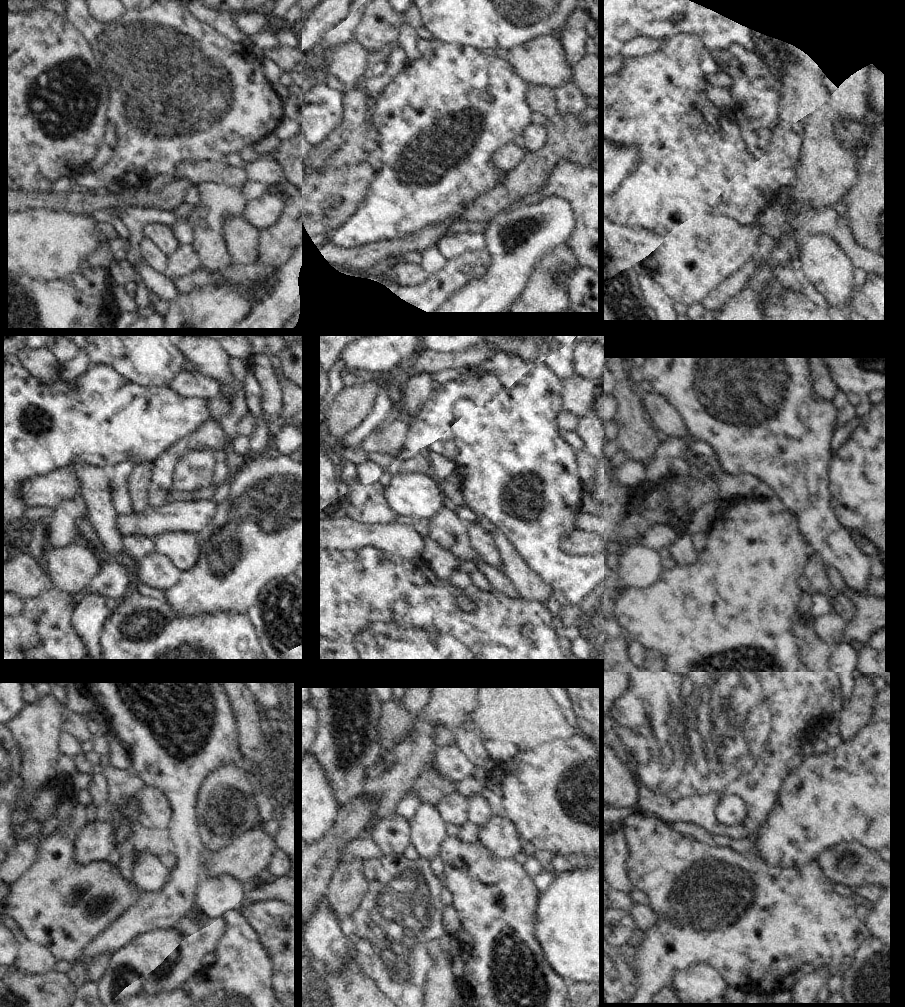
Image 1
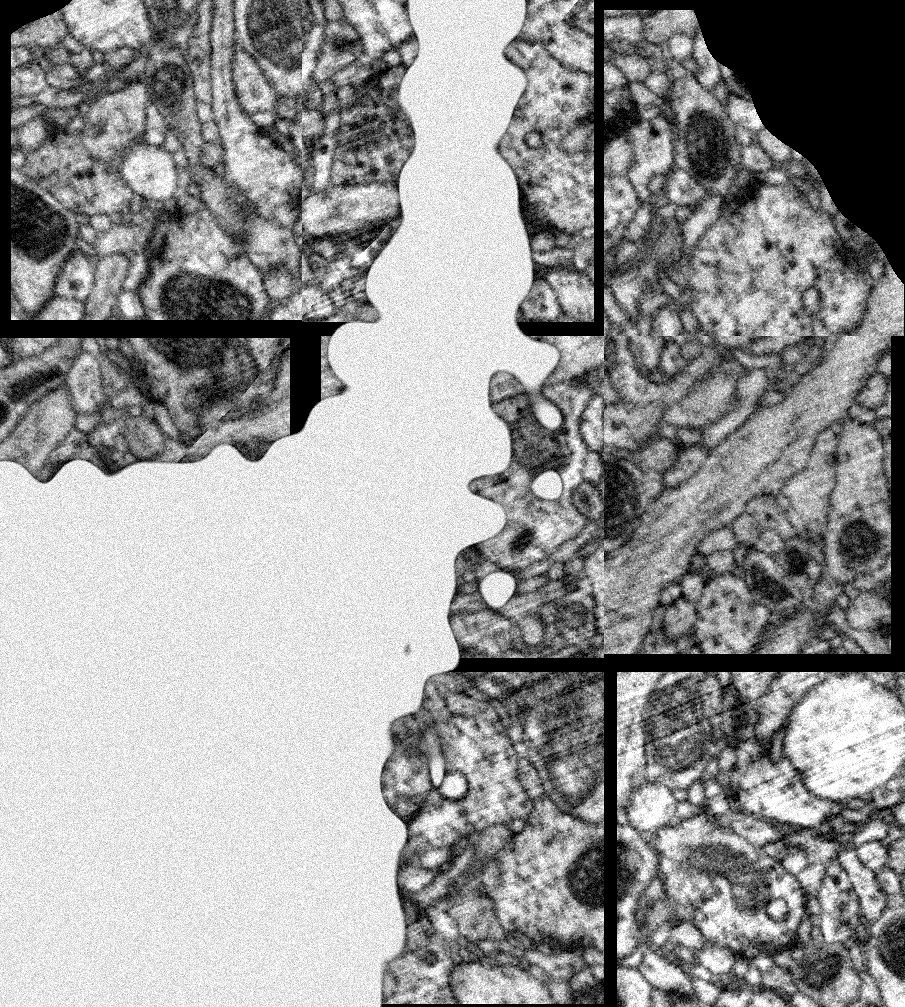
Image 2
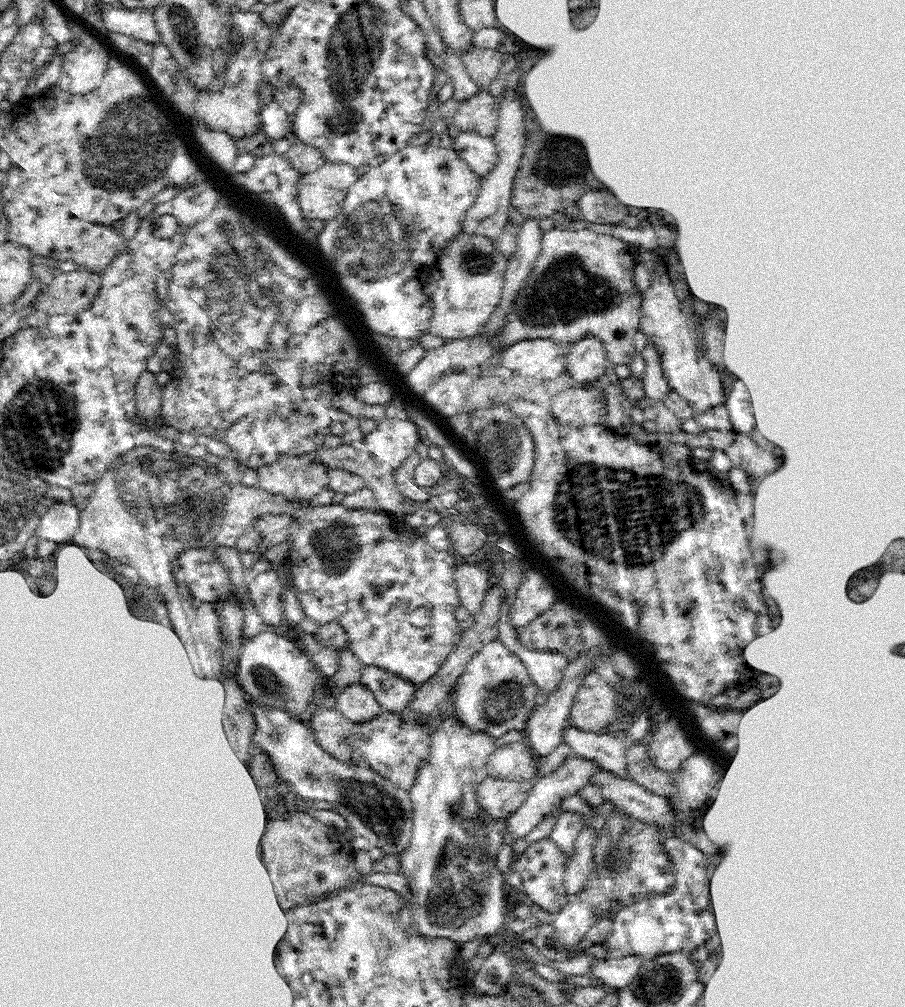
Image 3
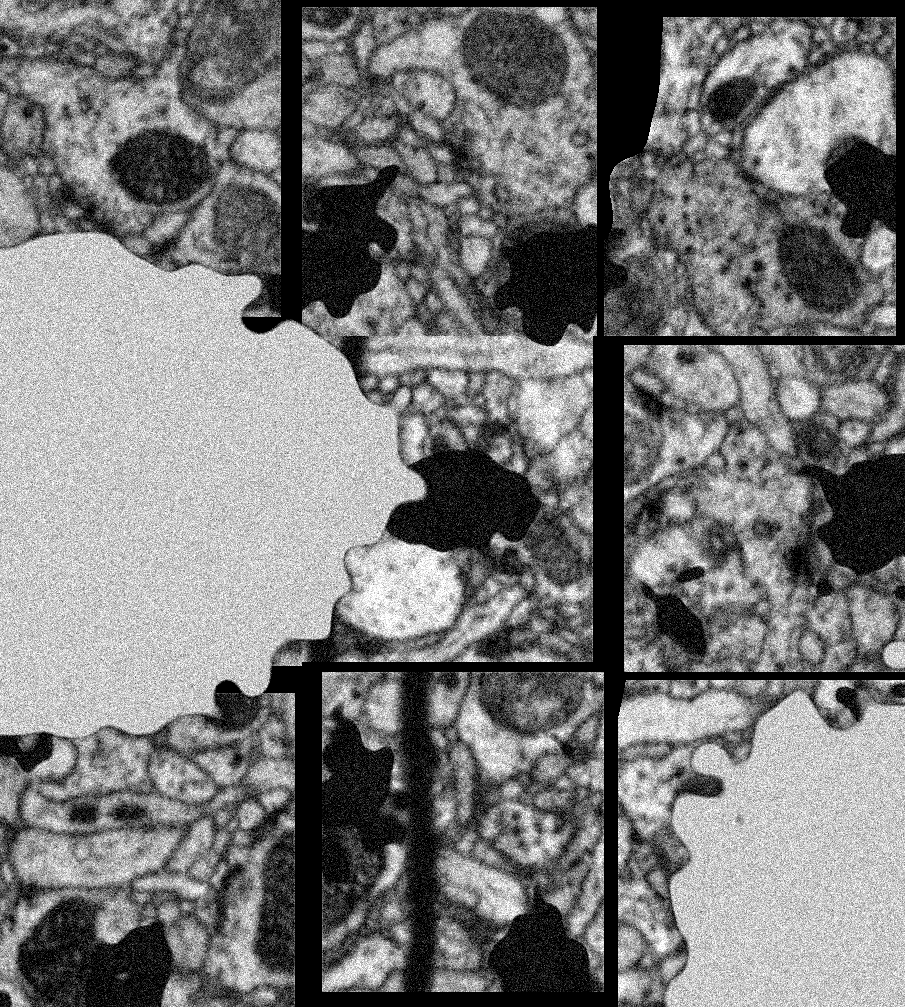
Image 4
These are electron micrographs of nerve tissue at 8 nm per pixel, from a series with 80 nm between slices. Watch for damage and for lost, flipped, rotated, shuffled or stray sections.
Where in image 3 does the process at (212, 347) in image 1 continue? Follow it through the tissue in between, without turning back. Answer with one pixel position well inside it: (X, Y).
(618, 973)

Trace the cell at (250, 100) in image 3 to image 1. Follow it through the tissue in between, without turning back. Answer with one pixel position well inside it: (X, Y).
(593, 198)

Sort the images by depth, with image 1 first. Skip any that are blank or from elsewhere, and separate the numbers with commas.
1, 3, 4, 2

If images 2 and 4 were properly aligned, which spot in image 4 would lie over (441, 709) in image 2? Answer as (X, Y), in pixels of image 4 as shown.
(792, 637)

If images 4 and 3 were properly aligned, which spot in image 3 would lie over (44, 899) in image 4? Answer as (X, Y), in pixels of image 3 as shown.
(630, 270)

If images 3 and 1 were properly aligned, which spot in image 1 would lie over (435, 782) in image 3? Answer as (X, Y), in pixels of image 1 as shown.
(225, 604)

